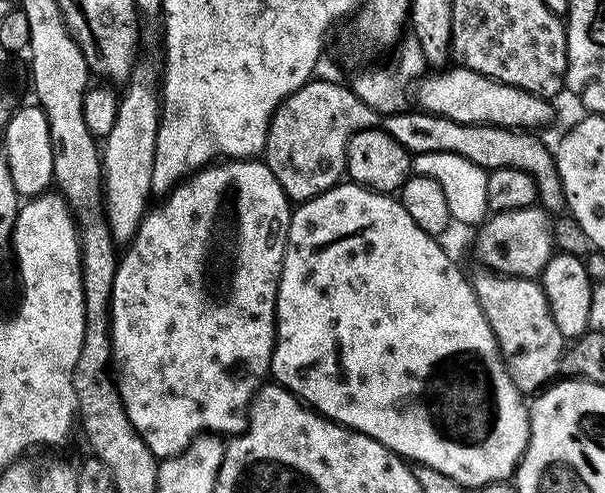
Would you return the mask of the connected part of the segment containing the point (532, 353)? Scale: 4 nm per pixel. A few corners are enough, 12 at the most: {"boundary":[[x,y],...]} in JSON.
{"boundary":[[536,279],[471,280],[522,394],[562,375],[566,338]]}

